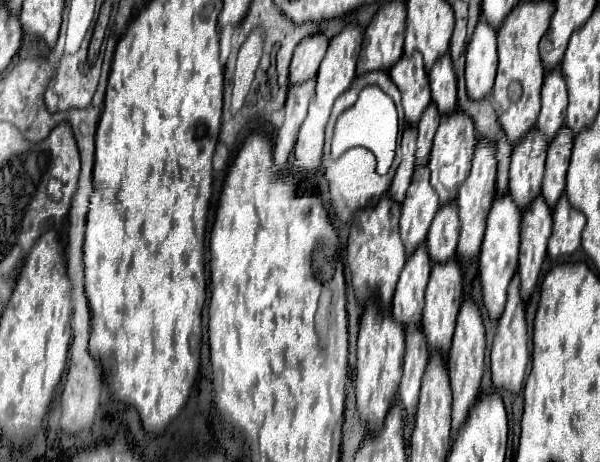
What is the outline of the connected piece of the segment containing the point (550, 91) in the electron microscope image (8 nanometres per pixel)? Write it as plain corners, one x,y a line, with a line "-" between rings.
557,66
555,70
545,74
541,92
541,112
537,118
537,128
549,138
549,142
565,122
565,108
567,108
565,76

